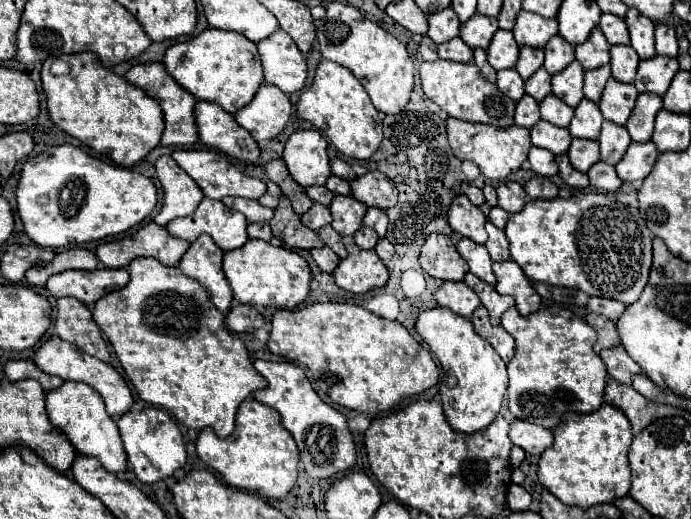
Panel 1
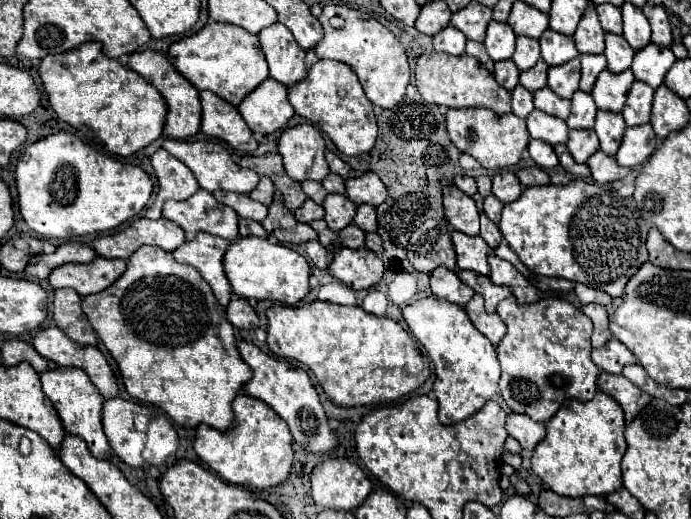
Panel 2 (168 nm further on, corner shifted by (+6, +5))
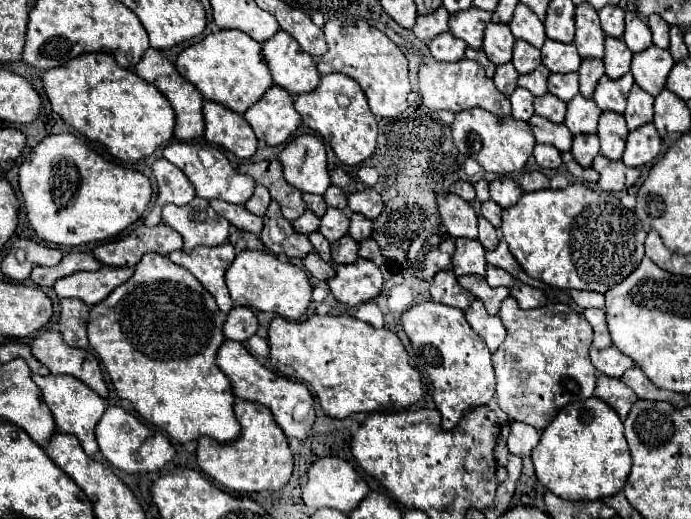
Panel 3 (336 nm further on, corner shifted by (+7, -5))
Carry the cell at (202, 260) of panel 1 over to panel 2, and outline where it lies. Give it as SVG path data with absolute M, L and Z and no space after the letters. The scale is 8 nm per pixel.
M197 232L195 240L181 244L173 252L177 262L191 264L201 272L201 276L213 288L213 294L221 306L227 306L231 300L231 284L223 272L223 254L229 246L229 240L217 238L207 232Z

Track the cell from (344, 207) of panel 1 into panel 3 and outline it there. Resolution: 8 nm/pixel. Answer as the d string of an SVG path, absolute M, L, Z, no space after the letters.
M328 208L326 214L322 216L320 234L328 242L336 242L336 240L340 240L342 236L348 234L348 226L350 226L350 218L344 214L344 210L340 210L340 208Z

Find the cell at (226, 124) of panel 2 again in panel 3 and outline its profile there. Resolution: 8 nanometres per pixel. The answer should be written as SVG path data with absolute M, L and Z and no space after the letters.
M204 104L206 132L204 138L232 152L238 158L252 158L256 152L256 136L244 118L220 104Z

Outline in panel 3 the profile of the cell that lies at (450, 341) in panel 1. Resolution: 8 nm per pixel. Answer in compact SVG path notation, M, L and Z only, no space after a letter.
M422 302L402 314L402 328L410 338L418 366L428 372L434 384L434 402L442 414L444 430L452 430L466 412L488 404L496 396L490 350L482 338L472 334L462 310L438 302Z

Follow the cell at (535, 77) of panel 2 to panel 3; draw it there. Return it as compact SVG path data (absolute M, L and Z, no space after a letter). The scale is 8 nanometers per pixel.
M540 64L534 72L520 76L520 78L518 78L518 86L530 90L534 96L544 96L544 94L546 94L546 82L548 82L548 76L550 76L548 68Z

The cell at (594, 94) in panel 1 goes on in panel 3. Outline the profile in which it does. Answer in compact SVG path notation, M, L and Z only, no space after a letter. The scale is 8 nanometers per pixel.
M586 58L582 60L578 74L580 74L580 94L584 98L592 98L598 80L604 76L604 62L598 58Z

